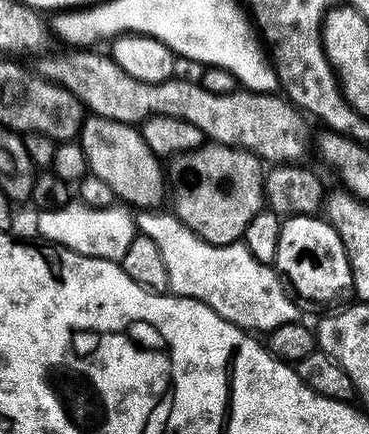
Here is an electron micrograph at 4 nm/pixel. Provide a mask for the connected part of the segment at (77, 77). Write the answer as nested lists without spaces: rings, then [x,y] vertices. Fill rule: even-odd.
[[[70,48],[67,54],[50,54],[46,52],[37,59],[36,72],[41,78],[47,78],[52,84],[63,86],[76,100],[82,102],[83,107],[91,115],[117,122],[142,124],[148,118],[158,116],[176,117],[177,120],[187,121],[205,135],[211,143],[220,146],[237,146],[250,150],[263,160],[274,164],[294,164],[306,154],[306,122],[307,119],[296,109],[293,102],[277,93],[255,94],[253,92],[235,92],[233,94],[217,94],[208,92],[197,81],[185,82],[181,76],[164,80],[160,84],[144,84],[144,80],[136,80],[128,76],[116,60],[112,60],[109,53],[97,54],[94,48]]]

